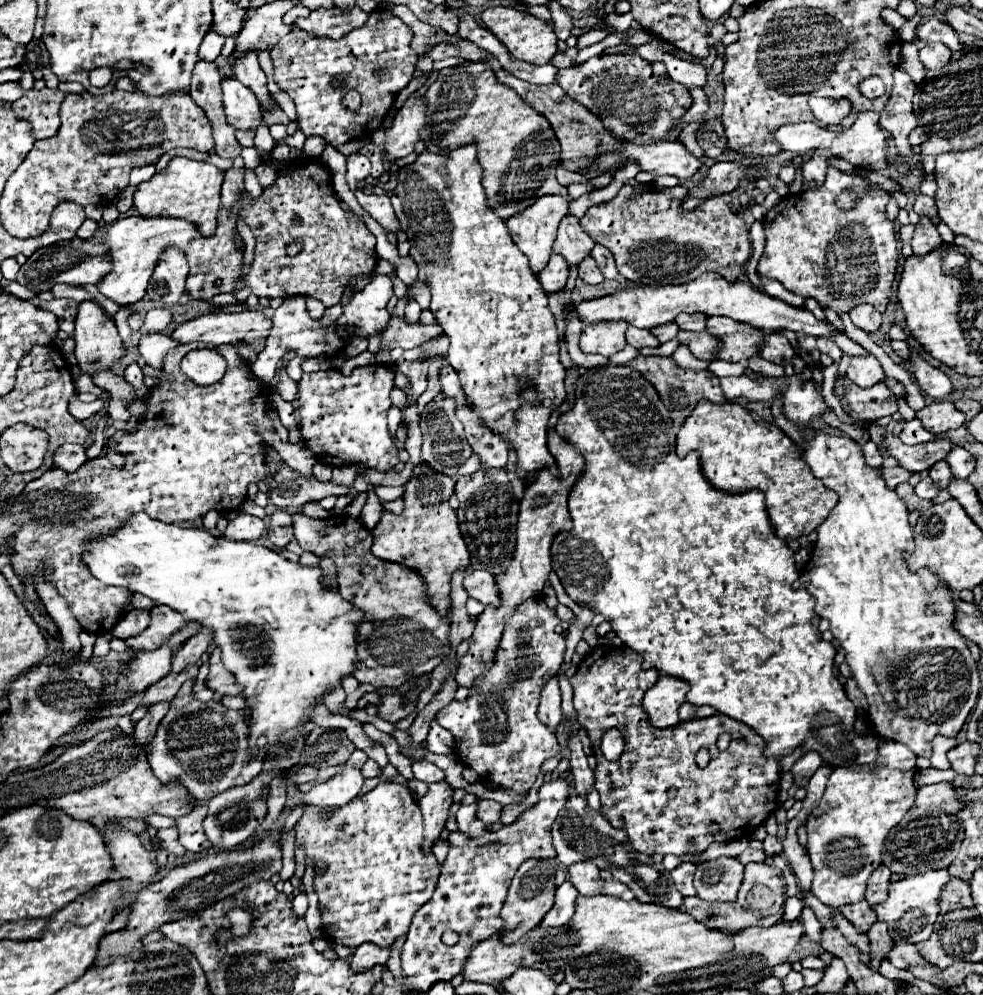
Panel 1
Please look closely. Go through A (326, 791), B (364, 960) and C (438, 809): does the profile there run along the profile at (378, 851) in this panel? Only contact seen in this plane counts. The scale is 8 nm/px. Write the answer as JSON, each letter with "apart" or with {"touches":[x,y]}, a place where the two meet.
{"A":{"touches":[346,803]},"B":{"touches":[374,944]},"C":{"touches":[422,828]}}

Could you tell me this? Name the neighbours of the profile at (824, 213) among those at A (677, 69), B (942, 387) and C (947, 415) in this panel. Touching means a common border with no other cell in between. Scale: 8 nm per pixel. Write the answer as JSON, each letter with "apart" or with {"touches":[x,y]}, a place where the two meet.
{"A":"apart","B":"apart","C":"apart"}

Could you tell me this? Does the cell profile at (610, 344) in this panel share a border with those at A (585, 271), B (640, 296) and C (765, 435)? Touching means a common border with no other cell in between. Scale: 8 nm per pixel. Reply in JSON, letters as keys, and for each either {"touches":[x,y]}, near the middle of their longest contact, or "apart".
{"A":"apart","B":{"touches":[609,320]},"C":"apart"}

